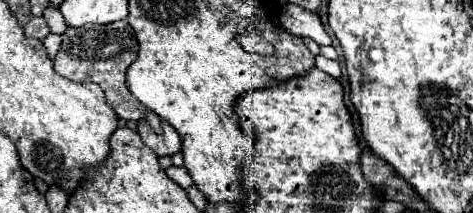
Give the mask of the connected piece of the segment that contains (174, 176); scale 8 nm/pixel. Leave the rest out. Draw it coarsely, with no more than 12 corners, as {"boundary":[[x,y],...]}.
{"boundary":[[168,167],[166,175],[182,189],[192,185],[184,167]]}

